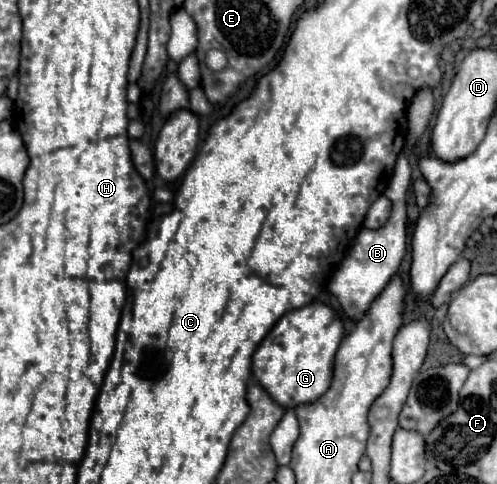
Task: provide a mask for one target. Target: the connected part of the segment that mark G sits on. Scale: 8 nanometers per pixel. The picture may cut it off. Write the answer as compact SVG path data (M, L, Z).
M309 303L301 309L287 311L287 315L283 315L283 319L279 319L279 323L271 329L269 337L263 339L263 343L257 347L251 363L251 373L259 381L259 385L269 393L269 397L281 407L293 409L293 405L313 403L315 399L319 399L319 395L323 395L323 391L327 391L327 383L331 383L333 359L341 343L341 337L343 337L341 319L331 307L323 303Z

